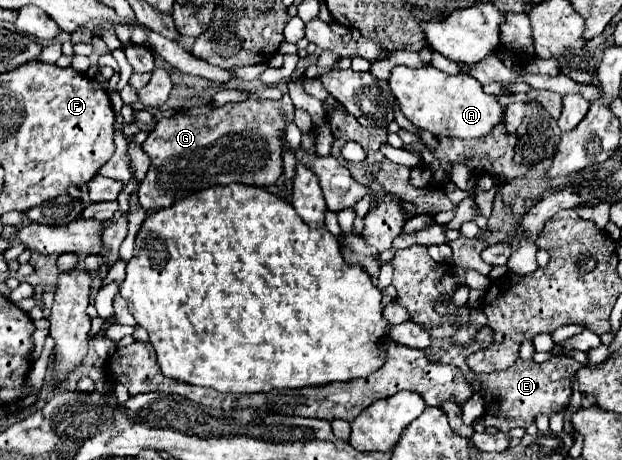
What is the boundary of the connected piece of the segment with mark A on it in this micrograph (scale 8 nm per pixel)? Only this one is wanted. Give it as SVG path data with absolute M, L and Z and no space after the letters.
M434 66L428 68L392 68L390 76L392 94L398 98L398 106L404 116L420 130L426 130L434 136L456 136L456 138L482 138L494 130L496 124L504 118L502 104L484 94L478 80L470 76L448 76Z

